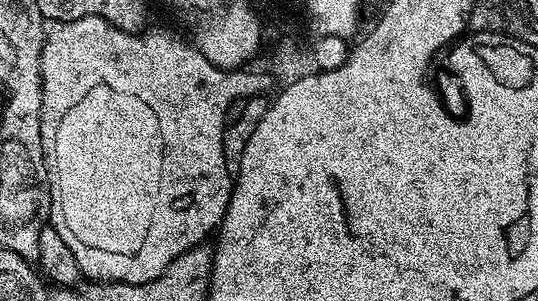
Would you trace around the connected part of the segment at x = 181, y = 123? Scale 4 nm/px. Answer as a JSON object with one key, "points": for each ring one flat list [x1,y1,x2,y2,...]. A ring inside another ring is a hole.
{"points":[[88,16,80,17,78,20,66,21,55,23,45,35,43,56,40,58,40,72,43,76,42,82,42,102,48,102,48,110,60,110,60,114,64,114,64,122,60,122,60,134,53,133,53,130,45,130,43,136,43,148,44,150,53,150,56,153,56,158,60,162,60,176,62,176,62,182,58,182,58,188,63,191,63,196,80,196,80,188,84,190,84,208,90,208,90,224,102,224,102,226,96,226,97,228,106,228,110,232,110,248,106,248,107,253,103,253,103,264,106,266,103,269,95,269,91,275,91,279,99,281,110,282,129,282,130,284,142,284,143,282,149,282,154,280,158,276,162,276,162,272,166,269,172,261,178,255,184,254,187,250,192,250,195,246,201,245,205,241,204,238,208,233,211,235,213,231,219,227,220,222,224,218,226,208,230,204,232,199,232,191,234,189,234,174,230,169,228,171,228,158,224,155,224,117,228,114,228,105,232,104,236,100,236,82,232,82,232,78,228,78,228,70,222,70,219,66,215,66,210,60,206,60,200,50,197,50,195,46,191,44,191,35,183,32,184,34,176,34,175,30,168,28,164,31,144,30,140,33,129,30,123,30,120,27,114,25,112,22,105,20,104,17]]}

